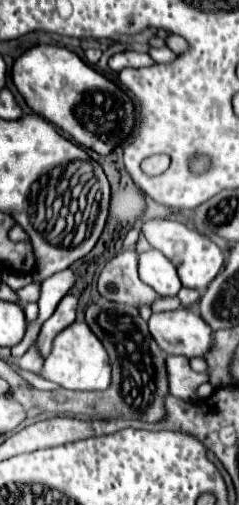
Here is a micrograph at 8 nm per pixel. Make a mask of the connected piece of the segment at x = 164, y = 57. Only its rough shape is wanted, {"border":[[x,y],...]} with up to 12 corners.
{"border":[[169,47],[151,49],[155,63],[173,63],[177,53]]}

